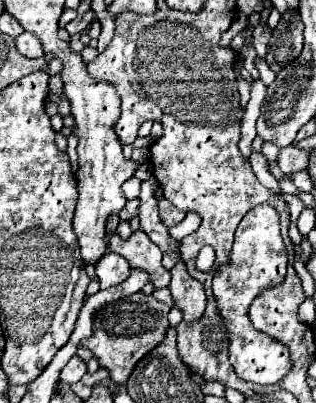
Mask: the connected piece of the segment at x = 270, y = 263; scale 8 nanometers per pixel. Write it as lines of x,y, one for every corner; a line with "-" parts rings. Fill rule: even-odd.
259,205
243,217
235,233
235,243
229,255
229,263
219,265
213,277
213,295
217,301
219,315
223,317
229,333
229,361
235,373
243,381
251,381
257,385
273,385
281,381
289,371
291,365
289,351
279,341
265,337
265,333
257,333
257,329
249,325
249,315
247,315
251,301
261,291
279,285
283,281
286,267
287,251
279,233
279,215
271,205
-
233,257
237,261
231,261

